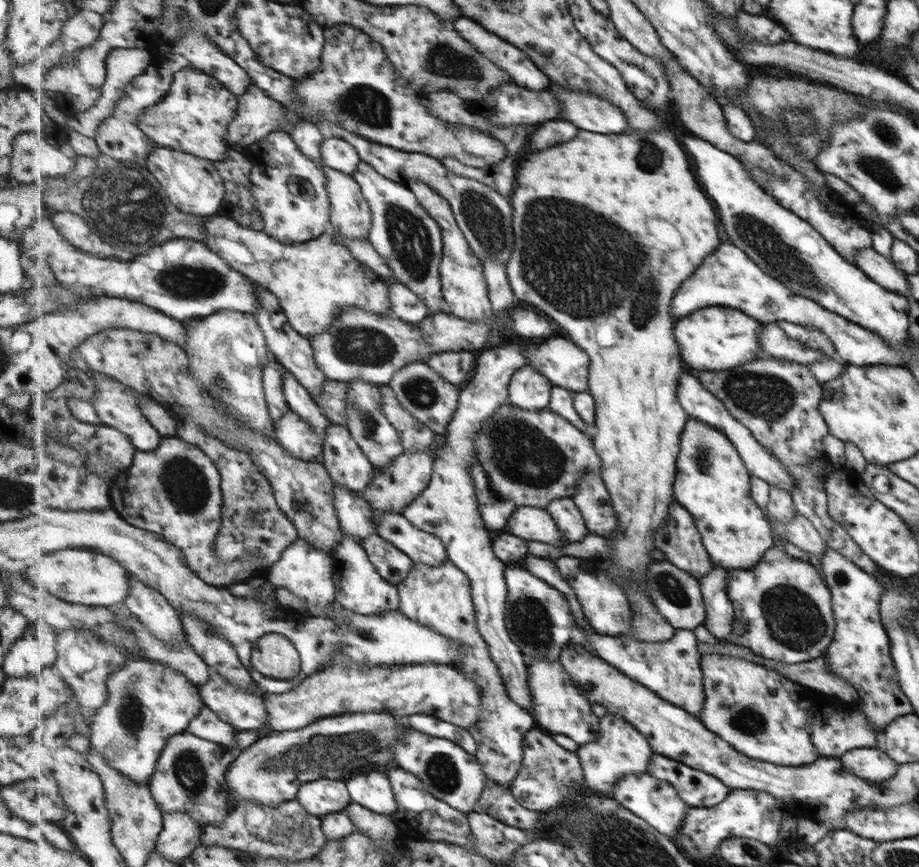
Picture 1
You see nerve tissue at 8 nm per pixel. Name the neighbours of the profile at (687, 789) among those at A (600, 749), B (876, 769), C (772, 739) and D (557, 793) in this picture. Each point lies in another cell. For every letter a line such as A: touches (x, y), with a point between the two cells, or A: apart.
A: touches (649, 763)
B: apart
C: apart
D: apart

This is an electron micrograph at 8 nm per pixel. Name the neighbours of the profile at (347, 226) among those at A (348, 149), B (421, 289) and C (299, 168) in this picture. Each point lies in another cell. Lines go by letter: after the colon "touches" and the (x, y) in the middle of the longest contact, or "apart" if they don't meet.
A: touches (338, 169)
B: touches (367, 202)
C: touches (328, 192)

